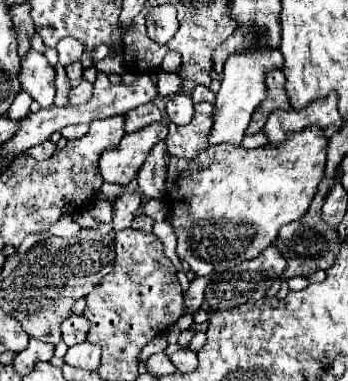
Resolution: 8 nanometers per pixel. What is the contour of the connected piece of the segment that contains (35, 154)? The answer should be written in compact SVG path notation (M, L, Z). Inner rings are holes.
M45 141L39 147L31 147L31 151L27 151L27 155L31 155L33 159L49 159L55 153L55 143L53 141Z

